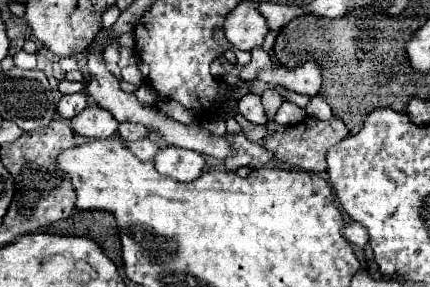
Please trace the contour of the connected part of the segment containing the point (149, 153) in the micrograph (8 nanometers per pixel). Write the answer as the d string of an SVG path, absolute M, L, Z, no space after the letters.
M150 139L136 141L136 143L128 143L128 141L124 141L124 145L126 145L138 159L144 159L144 161L154 159L154 155L156 155L158 149L160 149L160 147L158 147L154 141L150 141Z

